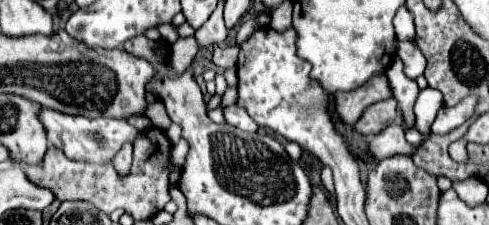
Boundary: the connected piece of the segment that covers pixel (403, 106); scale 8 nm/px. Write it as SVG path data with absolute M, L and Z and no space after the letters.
M396 56L394 58L394 64L386 70L386 78L390 82L390 90L392 90L392 98L398 102L398 110L404 118L404 124L408 128L414 126L416 118L414 118L414 112L412 112L412 106L416 102L416 92L418 92L418 84L416 80L408 78L404 74L404 64L402 60Z

